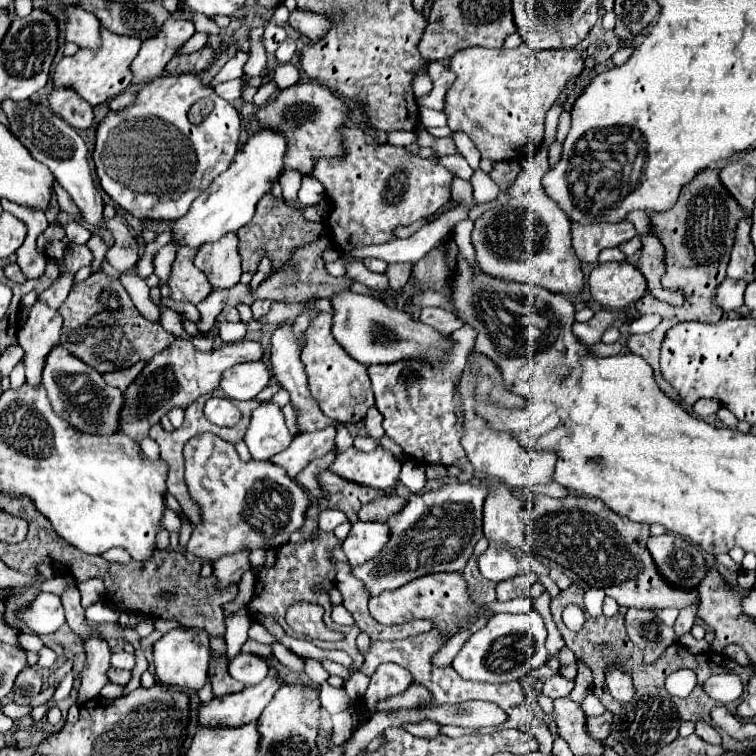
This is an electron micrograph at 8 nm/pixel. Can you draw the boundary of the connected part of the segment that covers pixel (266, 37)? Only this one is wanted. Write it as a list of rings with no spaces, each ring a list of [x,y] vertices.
[[[266,22],[264,25],[263,45],[265,50],[267,50],[267,54],[275,52],[277,46],[285,40],[285,36],[287,34],[285,34],[284,28],[272,22]]]

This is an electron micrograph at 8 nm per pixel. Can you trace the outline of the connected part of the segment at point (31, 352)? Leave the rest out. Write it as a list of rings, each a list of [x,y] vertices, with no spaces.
[[[37,300],[29,310],[27,320],[19,328],[17,338],[25,350],[23,360],[25,360],[27,382],[31,382],[31,386],[39,386],[43,362],[51,352],[51,346],[59,344],[61,326],[63,326],[63,316],[57,310],[49,308],[45,302]]]

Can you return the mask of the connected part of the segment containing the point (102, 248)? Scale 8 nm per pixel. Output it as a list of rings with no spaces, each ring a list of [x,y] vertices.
[[[98,235],[91,236],[86,245],[91,250],[94,256],[93,262],[91,264],[92,267],[91,274],[95,274],[95,272],[100,272],[102,270],[101,267],[102,260],[105,258],[106,252],[109,247]]]

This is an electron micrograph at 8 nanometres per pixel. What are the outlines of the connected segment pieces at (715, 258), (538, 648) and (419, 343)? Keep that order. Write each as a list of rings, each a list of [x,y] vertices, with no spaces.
[[[703,170],[699,172],[691,184],[687,184],[677,204],[663,212],[653,214],[651,220],[655,224],[655,234],[665,246],[667,252],[667,274],[663,276],[663,286],[671,290],[683,290],[687,294],[687,302],[683,306],[667,306],[659,302],[651,294],[645,294],[635,306],[639,312],[657,312],[663,316],[663,322],[649,334],[633,334],[627,342],[627,350],[643,356],[655,372],[659,372],[659,348],[663,342],[665,332],[675,326],[677,322],[707,322],[715,324],[721,320],[723,310],[715,304],[715,292],[719,282],[725,278],[725,268],[729,264],[729,252],[733,248],[735,226],[741,216],[747,212],[727,194],[723,184],[719,182],[719,172]]]
[[[537,612],[529,614],[495,614],[487,624],[469,636],[459,654],[453,658],[453,670],[473,682],[511,682],[539,668],[547,660],[545,624]]]
[[[339,292],[331,296],[333,306],[333,326],[331,332],[339,344],[361,364],[371,366],[379,362],[397,362],[399,358],[423,358],[427,362],[439,362],[443,350],[451,346],[447,336],[437,334],[431,326],[423,326],[417,320],[411,320],[407,312],[397,308],[387,308],[385,302],[379,302],[373,296]]]

